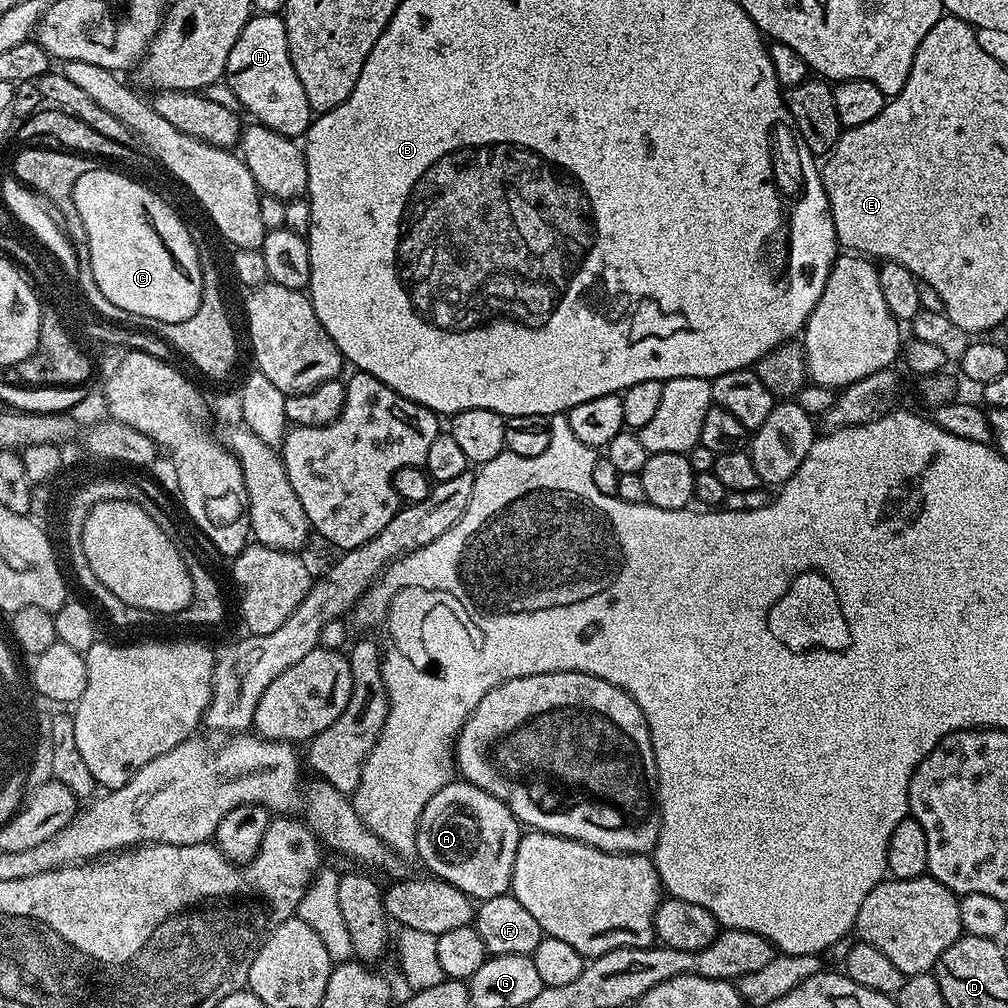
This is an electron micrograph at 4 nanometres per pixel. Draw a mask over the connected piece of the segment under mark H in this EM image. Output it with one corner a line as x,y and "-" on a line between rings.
253,14
242,26
234,50
230,50
226,79
230,90
238,94
238,102
245,113
252,115
257,124
265,124
283,136
303,137
311,126
314,113
294,74
294,62
290,62
290,50
286,38
286,26
276,14

